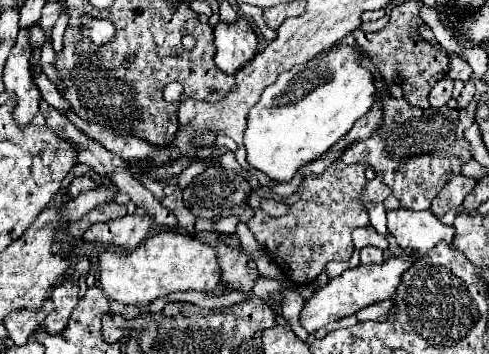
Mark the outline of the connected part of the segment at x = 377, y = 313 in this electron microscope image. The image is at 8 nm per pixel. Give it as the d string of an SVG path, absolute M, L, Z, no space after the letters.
M393 299L385 300L383 304L371 304L371 308L363 308L357 318L359 318L359 322L365 322L365 320L383 322L383 320L387 320L393 306L395 306L395 300Z

